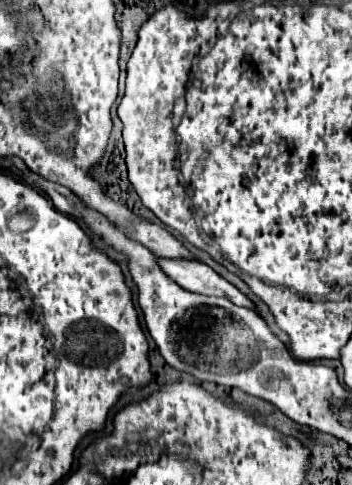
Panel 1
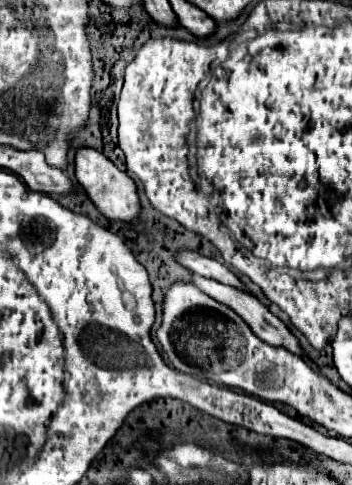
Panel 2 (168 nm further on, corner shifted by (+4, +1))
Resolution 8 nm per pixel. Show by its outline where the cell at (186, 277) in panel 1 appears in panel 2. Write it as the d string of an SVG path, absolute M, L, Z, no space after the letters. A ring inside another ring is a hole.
M193 275L193 283L195 283L195 287L199 287L201 291L205 291L205 293L209 293L213 299L217 299L217 301L221 301L223 305L227 305L227 307L231 307L251 329L253 329L253 333L257 333L257 337L261 339L261 341L265 341L265 343L269 343L269 345L275 345L275 347L283 347L283 349L287 349L289 353L293 353L293 355L299 355L299 357L303 357L307 363L309 363L309 367L313 367L313 369L317 369L319 371L319 367L305 355L305 351L303 351L303 347L299 345L299 339L287 329L287 325L281 321L281 319L277 319L257 297L253 297L251 293L245 293L245 291L235 291L233 287L229 287L229 285L223 285L223 283L217 283L217 281L213 281L213 279L207 279L207 277L199 277L199 275Z

